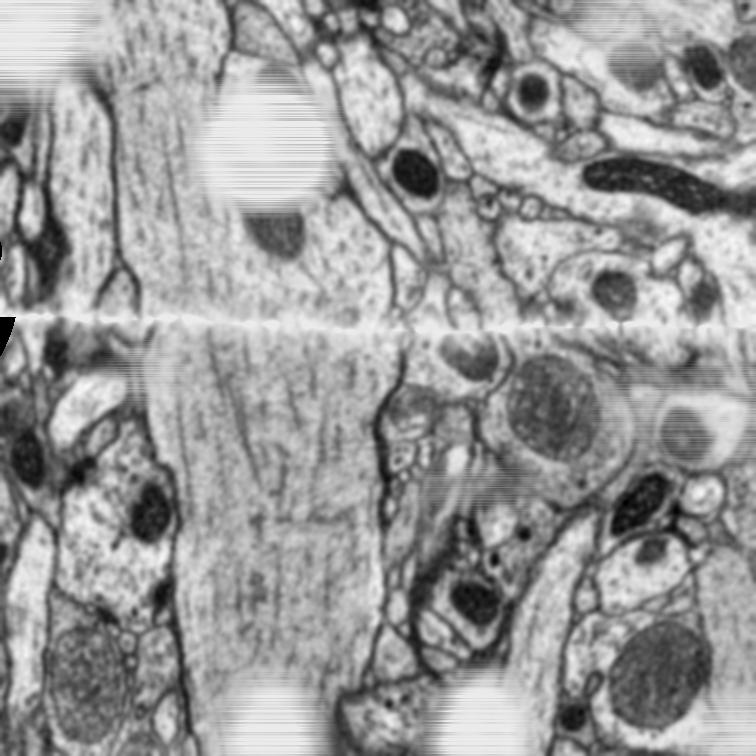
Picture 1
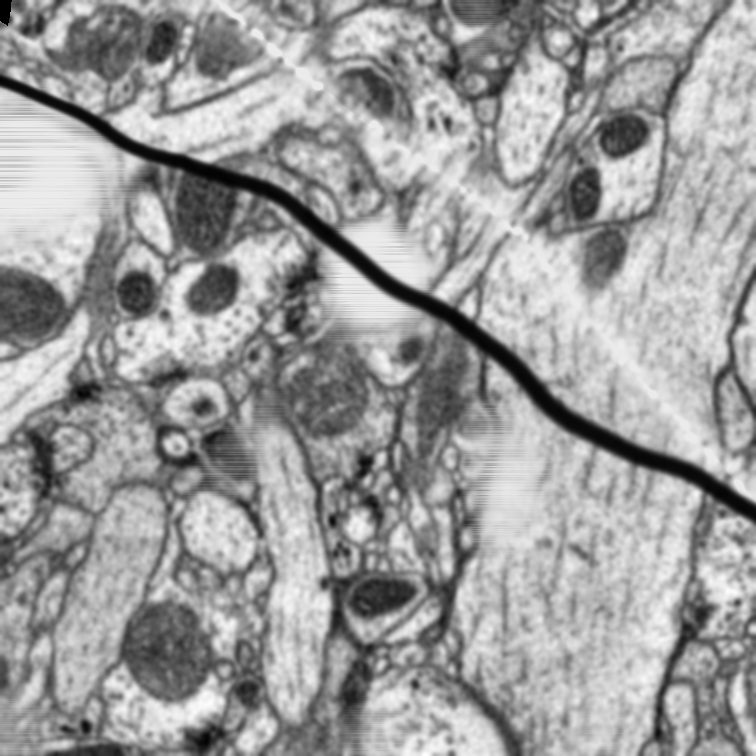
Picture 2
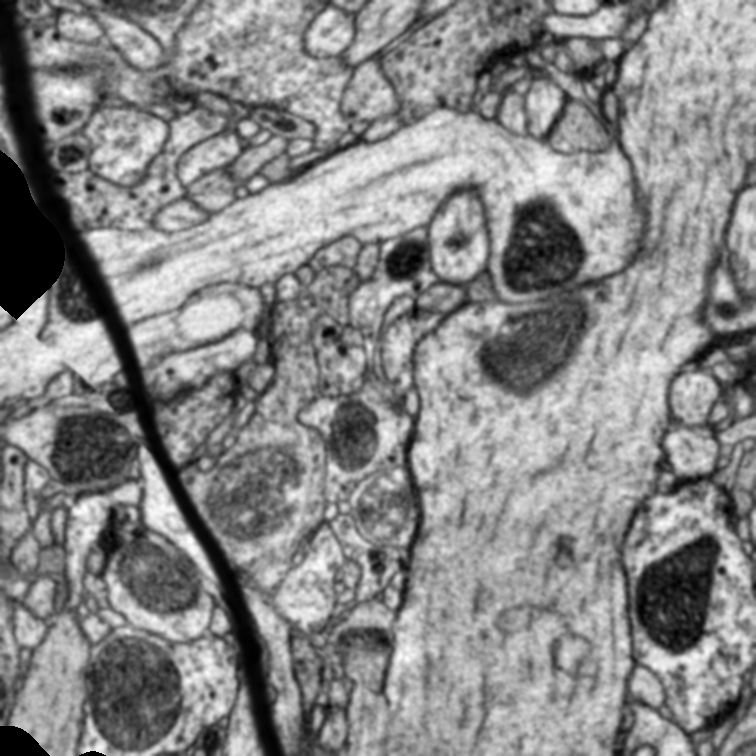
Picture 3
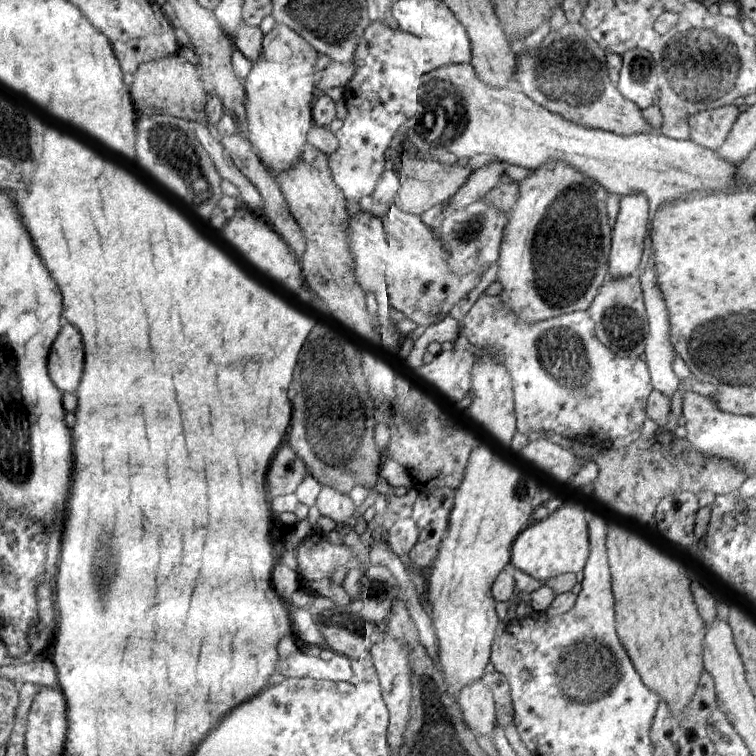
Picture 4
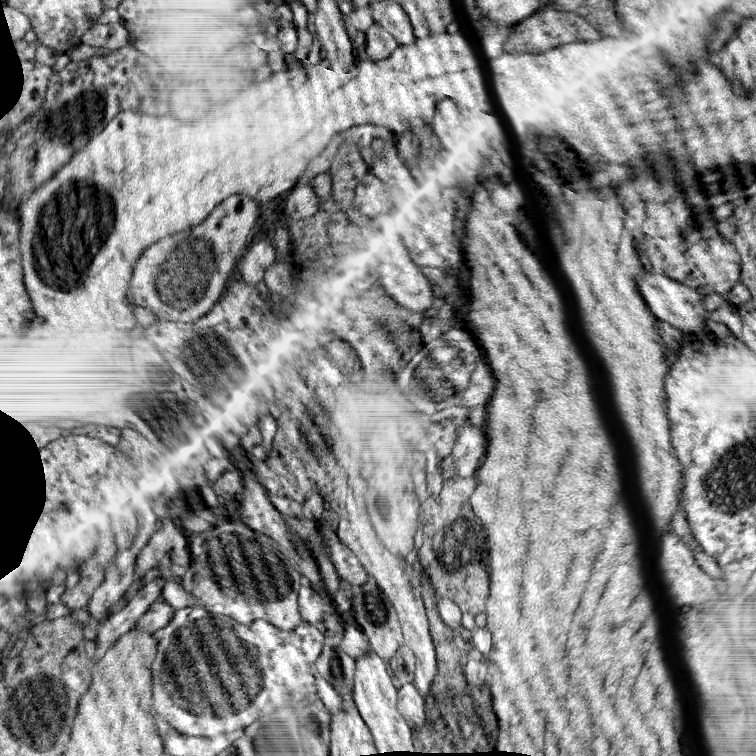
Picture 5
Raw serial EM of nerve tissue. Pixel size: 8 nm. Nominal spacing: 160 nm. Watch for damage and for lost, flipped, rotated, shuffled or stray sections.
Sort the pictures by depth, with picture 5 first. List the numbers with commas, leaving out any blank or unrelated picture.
5, 3, 1, 2, 4

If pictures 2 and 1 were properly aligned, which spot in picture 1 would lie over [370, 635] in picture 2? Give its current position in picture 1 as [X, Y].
[462, 638]

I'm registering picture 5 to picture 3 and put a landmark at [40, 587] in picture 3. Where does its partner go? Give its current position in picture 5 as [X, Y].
[126, 574]

